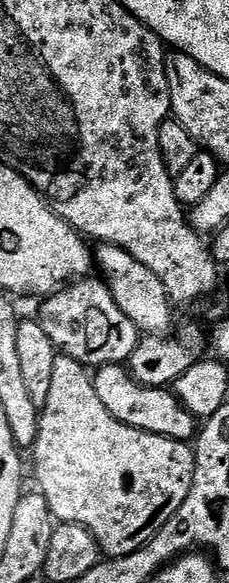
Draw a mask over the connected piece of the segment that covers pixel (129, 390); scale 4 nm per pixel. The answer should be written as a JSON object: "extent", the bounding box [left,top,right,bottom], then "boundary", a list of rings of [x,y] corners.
{"extent":[92,364,194,442],"boundary":[[[121,364],[100,367],[92,375],[92,380],[95,396],[99,396],[103,408],[107,408],[107,412],[111,412],[111,416],[115,416],[115,420],[119,420],[131,428],[167,436],[180,442],[189,442],[194,437],[194,416],[190,410],[185,409],[177,401],[177,395],[173,393],[172,389],[139,384],[130,376],[128,369]]]}

